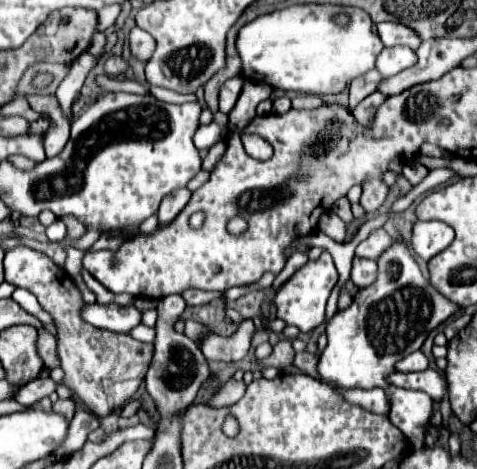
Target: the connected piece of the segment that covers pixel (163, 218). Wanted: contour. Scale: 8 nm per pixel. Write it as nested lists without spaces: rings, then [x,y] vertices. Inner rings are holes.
[[[185,187],[177,189],[177,193],[171,193],[171,197],[165,197],[165,201],[161,203],[161,209],[157,211],[159,225],[169,225],[181,213],[181,209],[187,205],[189,197],[191,197],[191,193]]]

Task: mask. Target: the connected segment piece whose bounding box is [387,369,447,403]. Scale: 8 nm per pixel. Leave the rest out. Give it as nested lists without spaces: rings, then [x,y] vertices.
[[[427,369],[419,373],[391,373],[387,375],[387,381],[393,387],[425,391],[433,399],[433,403],[441,403],[447,393],[447,379],[435,369]]]

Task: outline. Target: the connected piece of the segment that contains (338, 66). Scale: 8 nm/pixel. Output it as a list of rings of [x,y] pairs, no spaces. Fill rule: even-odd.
[[[293,5],[283,9],[281,13],[271,13],[267,17],[257,17],[257,21],[245,25],[237,37],[237,51],[243,61],[243,77],[249,81],[265,83],[273,89],[295,91],[295,93],[315,93],[315,95],[329,95],[341,93],[349,81],[355,77],[375,69],[377,55],[383,51],[383,43],[373,31],[373,21],[365,15],[363,9],[357,7],[339,7],[339,5]],[[335,15],[347,15],[347,25],[337,25],[333,21]]]

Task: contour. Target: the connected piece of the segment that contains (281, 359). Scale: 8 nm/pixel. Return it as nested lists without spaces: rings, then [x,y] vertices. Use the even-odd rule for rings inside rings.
[[[281,339],[281,341],[273,347],[271,357],[267,357],[263,363],[265,363],[265,365],[269,365],[269,367],[283,369],[283,367],[291,365],[293,355],[295,355],[295,351],[293,351],[293,347],[291,347],[291,341],[289,341],[289,339]]]

